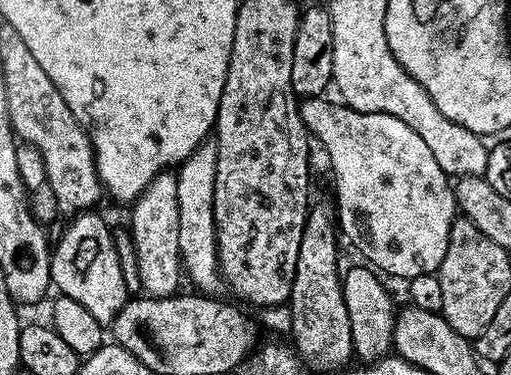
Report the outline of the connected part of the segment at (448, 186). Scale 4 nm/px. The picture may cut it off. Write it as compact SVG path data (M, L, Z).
M322 96L303 99L300 111L306 131L317 143L318 140L322 143L334 171L334 196L338 199L336 224L341 235L345 239L347 236L366 259L363 261L379 273L405 278L437 273L449 250L451 232L456 227L454 189L446 172L440 170L440 162L436 162L424 138L420 138L408 122L400 122L400 118L383 112L357 112L346 104L333 104L326 99Z

